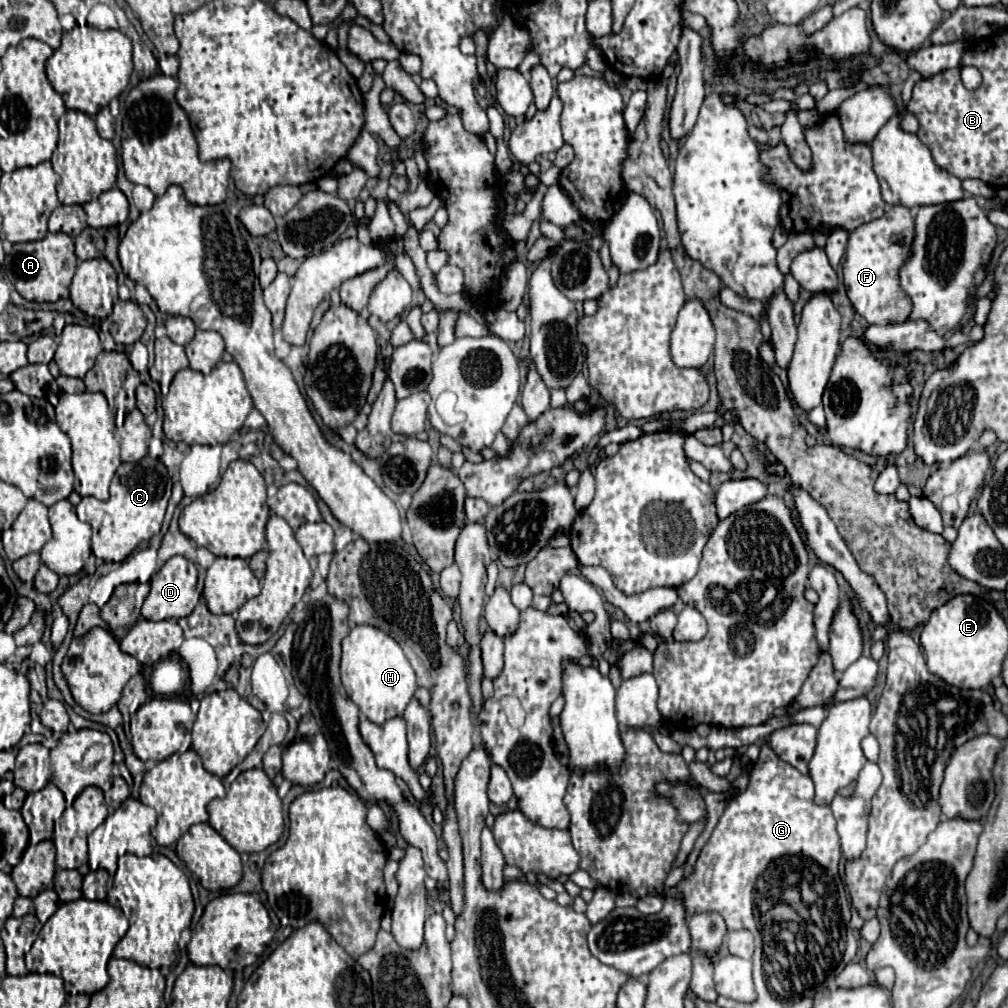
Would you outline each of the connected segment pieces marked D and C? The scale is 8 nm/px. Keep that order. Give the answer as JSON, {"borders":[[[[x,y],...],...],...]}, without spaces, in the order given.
{"borders":[[[[170,557],[162,569],[150,579],[150,595],[146,597],[141,607],[141,616],[150,621],[164,621],[164,619],[180,619],[192,613],[198,604],[200,593],[196,589],[196,565],[186,561],[184,557]]],[[[146,455],[136,463],[122,463],[112,479],[108,501],[84,497],[76,507],[78,519],[88,521],[92,527],[92,553],[102,561],[120,563],[140,543],[146,543],[156,533],[160,533],[170,499],[170,489],[172,481],[166,467],[158,459]]]]}

